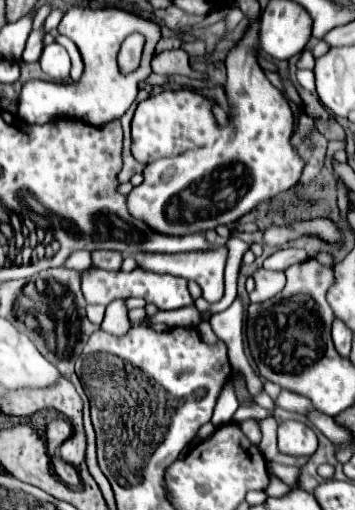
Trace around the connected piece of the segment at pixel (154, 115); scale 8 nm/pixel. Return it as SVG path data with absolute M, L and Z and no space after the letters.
M188 88L162 90L140 102L132 118L132 156L142 164L150 164L158 158L178 156L186 150L214 144L220 130L212 112L214 104L214 100Z

